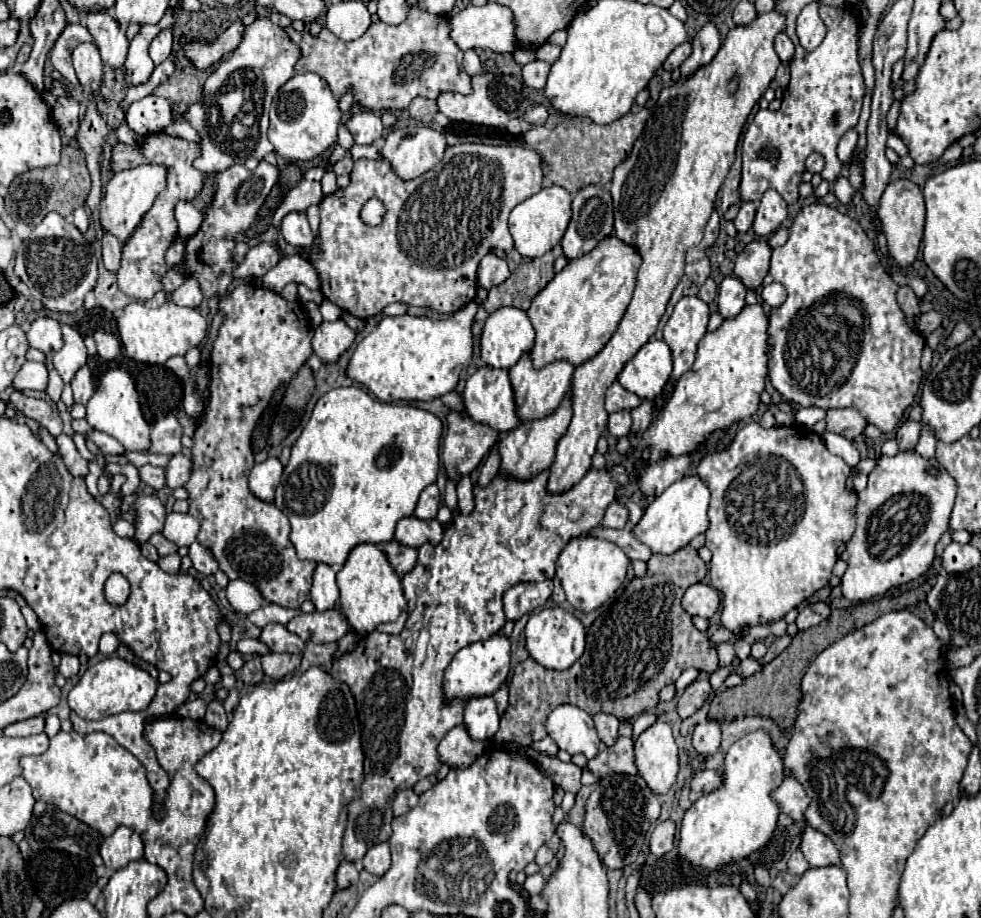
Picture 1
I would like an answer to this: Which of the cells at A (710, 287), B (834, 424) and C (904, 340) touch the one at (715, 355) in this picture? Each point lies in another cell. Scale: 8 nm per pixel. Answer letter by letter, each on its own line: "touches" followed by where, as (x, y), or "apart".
A: apart
B: apart
C: touches (768, 347)

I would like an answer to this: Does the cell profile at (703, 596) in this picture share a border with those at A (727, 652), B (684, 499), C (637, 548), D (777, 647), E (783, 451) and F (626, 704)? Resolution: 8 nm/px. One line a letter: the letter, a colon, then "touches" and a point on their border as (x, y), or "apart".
A: apart
B: apart
C: apart
D: apart
E: touches (717, 590)
F: touches (683, 595)

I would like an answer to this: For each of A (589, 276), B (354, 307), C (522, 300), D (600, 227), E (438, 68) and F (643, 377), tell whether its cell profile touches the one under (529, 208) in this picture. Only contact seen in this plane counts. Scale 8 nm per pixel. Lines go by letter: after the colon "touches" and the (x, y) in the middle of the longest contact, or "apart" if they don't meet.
A: apart
B: touches (511, 211)
C: touches (538, 256)
D: touches (570, 218)
E: apart
F: apart

